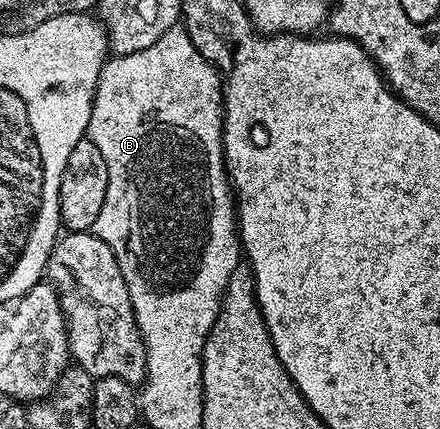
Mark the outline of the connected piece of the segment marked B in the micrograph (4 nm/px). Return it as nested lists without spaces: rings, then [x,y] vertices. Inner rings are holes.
[[[179,25],[168,29],[168,33],[164,33],[164,37],[160,37],[160,41],[156,41],[147,47],[141,47],[136,53],[107,58],[106,62],[102,65],[102,72],[98,78],[98,87],[94,91],[94,104],[92,105],[90,124],[86,130],[86,135],[90,142],[93,143],[94,148],[104,157],[106,168],[108,169],[108,189],[106,190],[104,205],[102,206],[102,215],[105,216],[105,219],[107,218],[106,231],[103,230],[100,236],[103,241],[113,246],[115,257],[118,258],[119,269],[122,271],[128,293],[131,295],[132,305],[134,306],[134,320],[138,322],[142,339],[146,345],[146,377],[140,387],[140,403],[198,403],[198,389],[202,386],[202,350],[206,344],[206,338],[209,337],[210,331],[214,327],[214,322],[218,319],[218,313],[222,309],[222,301],[226,293],[226,287],[230,284],[230,278],[234,276],[234,272],[239,270],[240,267],[240,263],[238,263],[238,255],[240,259],[240,228],[236,218],[236,207],[232,202],[232,184],[224,174],[224,152],[222,149],[222,133],[224,130],[222,105],[224,100],[222,97],[222,81],[223,76],[220,74],[218,68],[213,67],[212,64],[202,56],[200,48],[194,43],[194,38],[187,33],[185,26]],[[121,215],[126,215],[126,223],[121,219]]]

